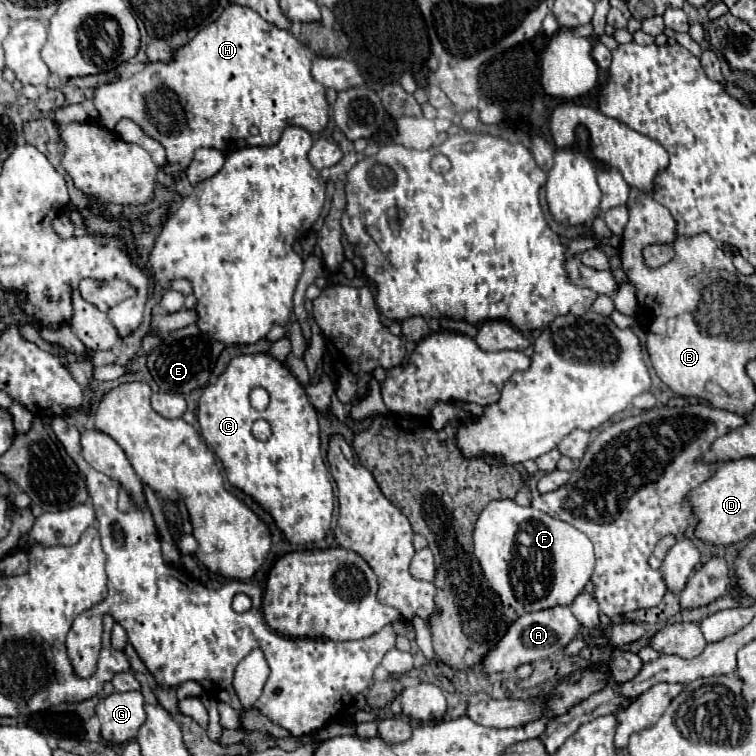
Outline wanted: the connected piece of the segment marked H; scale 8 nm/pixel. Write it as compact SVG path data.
M229 5L219 19L179 47L169 61L147 63L129 79L99 85L93 105L109 131L121 117L137 123L167 151L167 163L187 167L199 147L231 155L251 145L273 145L289 125L319 133L329 121L325 87L309 73L311 51L289 31L267 23L257 11Z

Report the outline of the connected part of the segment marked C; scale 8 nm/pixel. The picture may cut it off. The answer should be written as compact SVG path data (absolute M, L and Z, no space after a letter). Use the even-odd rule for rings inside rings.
M255 353L255 355L241 355L231 359L225 373L219 375L219 379L205 387L199 407L197 407L197 419L201 427L201 435L205 443L215 451L215 455L221 459L227 479L231 485L243 489L247 495L251 495L265 511L271 513L279 529L285 533L289 543L305 545L321 541L329 527L333 517L333 489L327 477L327 467L321 457L321 435L319 435L319 419L317 411L313 409L305 387L293 377L289 367L271 355ZM255 387L267 389L271 401L265 411L257 411L249 403L249 393ZM257 419L265 419L271 425L273 435L269 441L259 441L251 435L251 425Z

